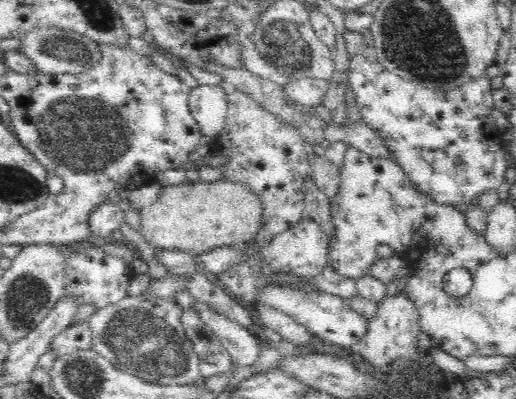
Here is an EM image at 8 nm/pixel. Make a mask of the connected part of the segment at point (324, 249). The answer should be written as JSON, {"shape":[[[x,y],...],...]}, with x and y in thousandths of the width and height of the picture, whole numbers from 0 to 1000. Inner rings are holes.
{"shape":[[[585,549],[568,571],[529,599],[516,622],[504,619],[504,629],[523,654],[523,664],[535,674],[564,679],[579,689],[612,692],[624,684],[628,664],[636,657],[638,612],[636,589],[624,579],[612,556]]]}

